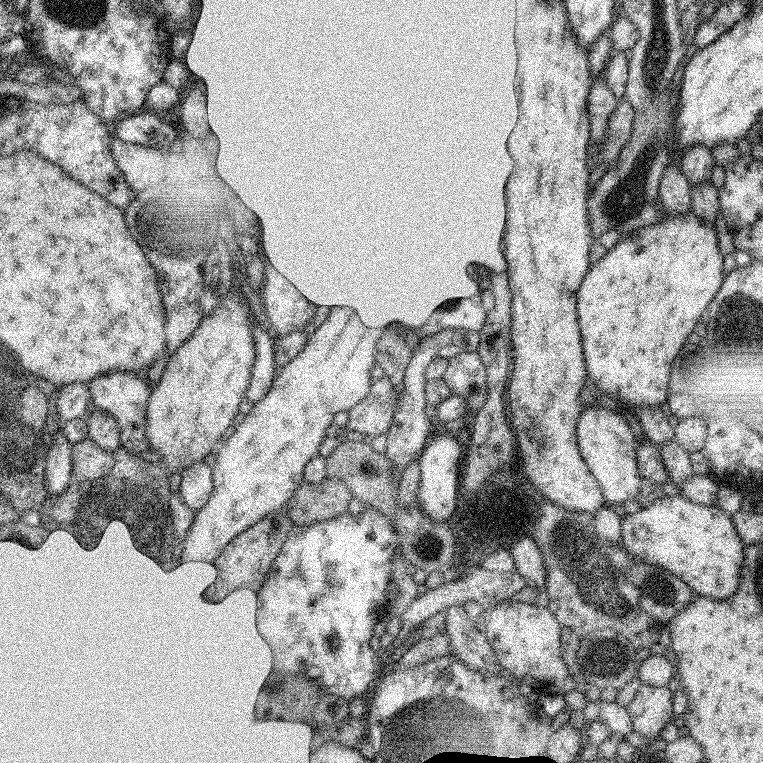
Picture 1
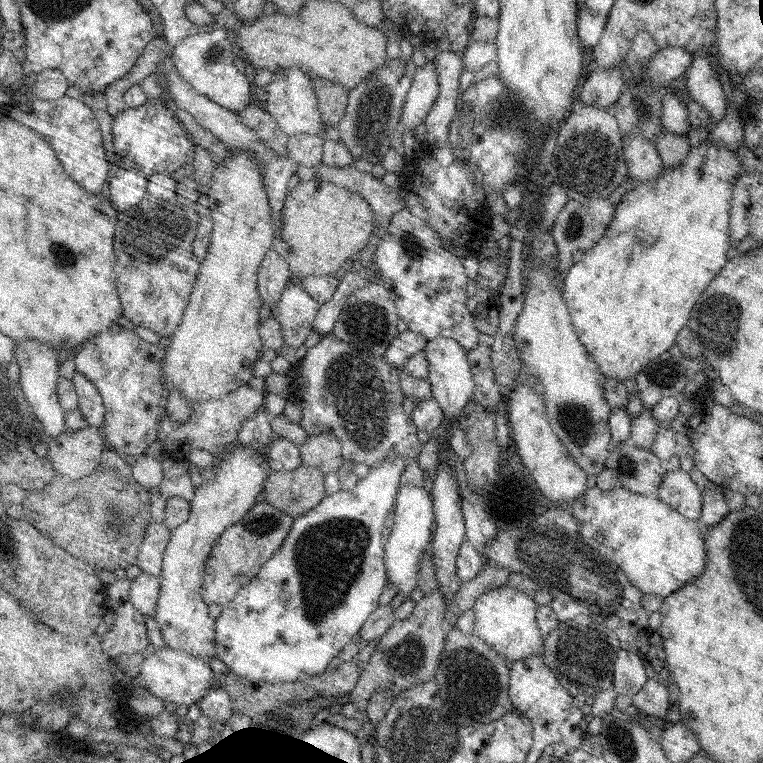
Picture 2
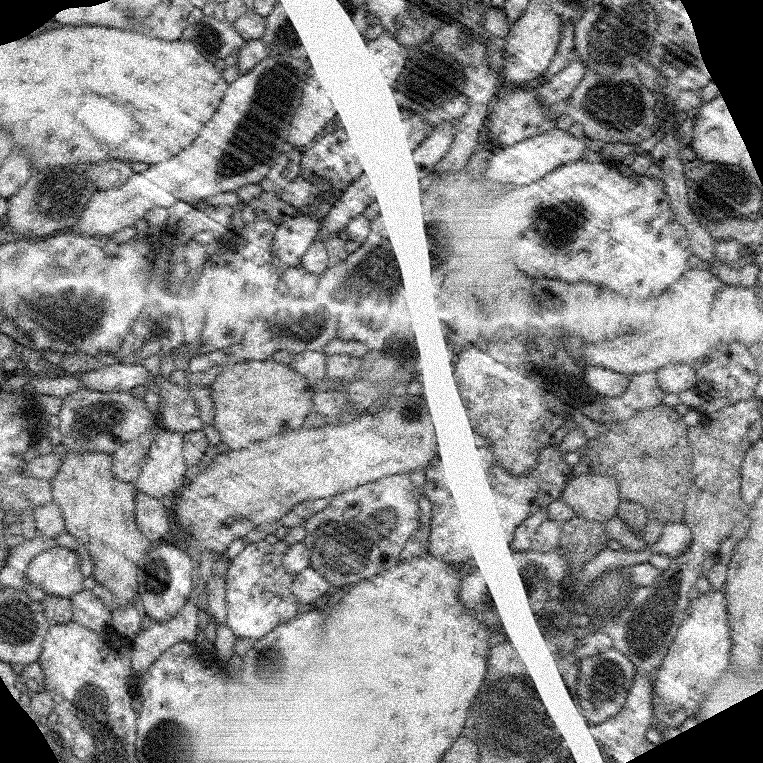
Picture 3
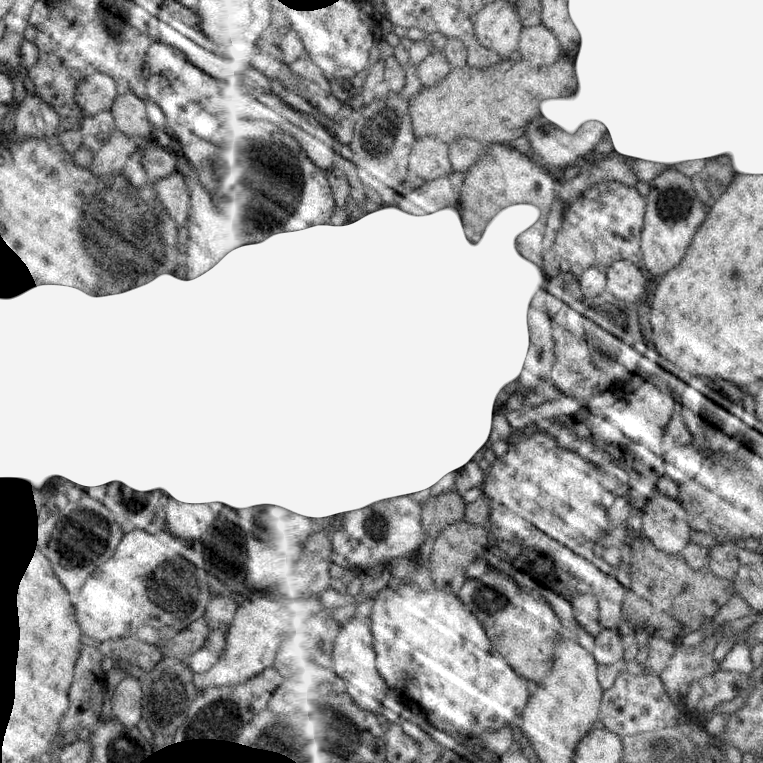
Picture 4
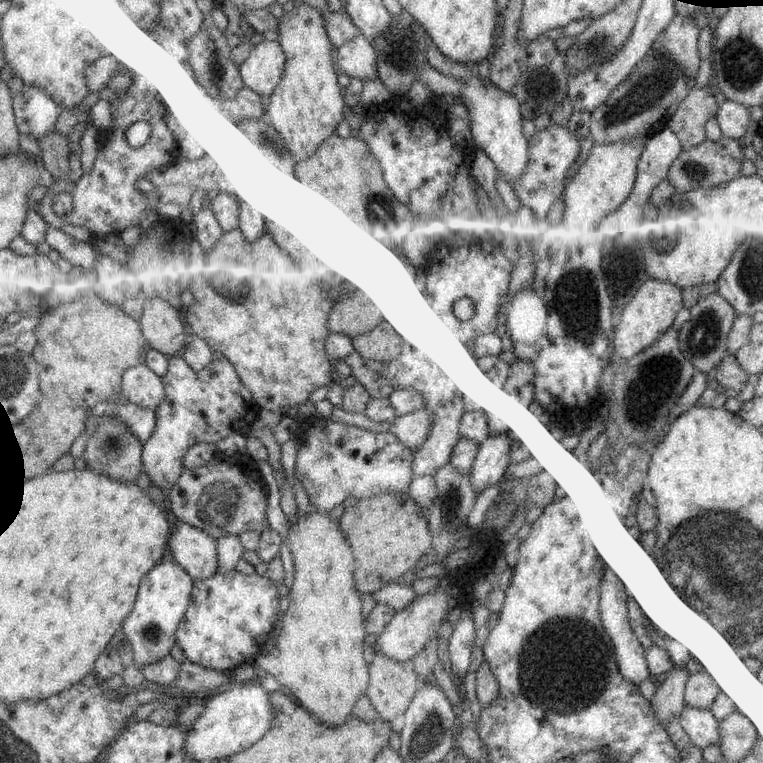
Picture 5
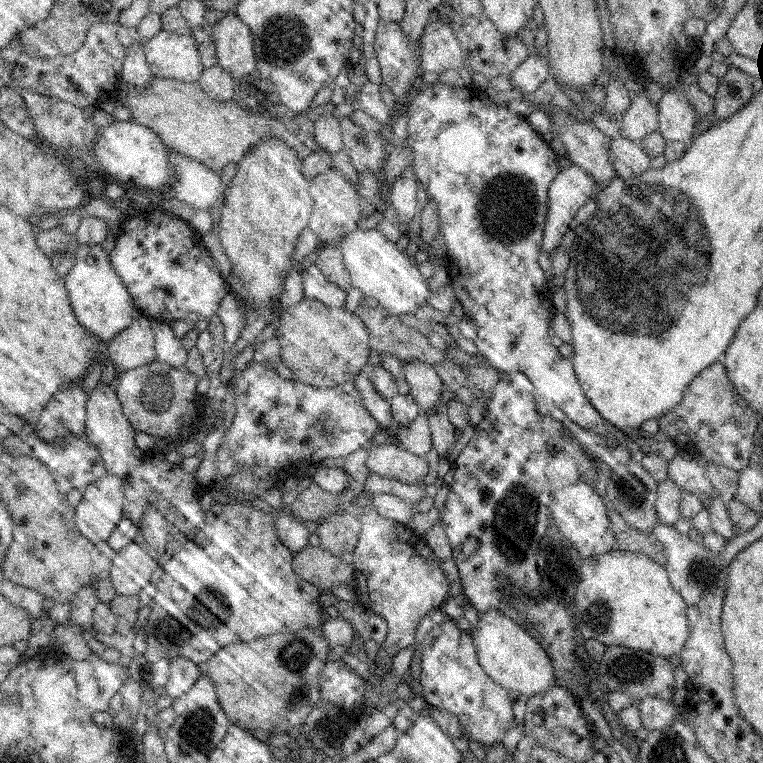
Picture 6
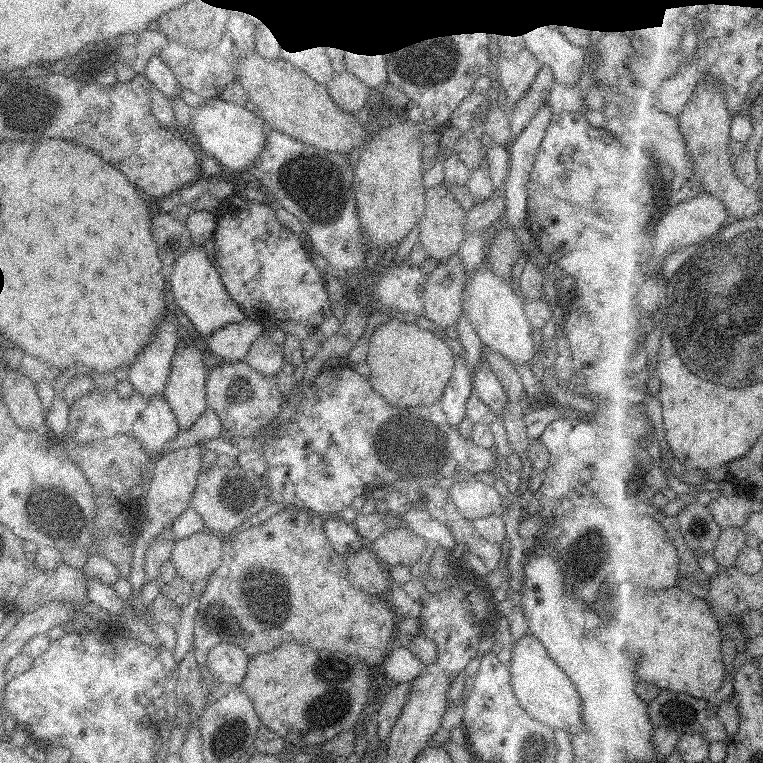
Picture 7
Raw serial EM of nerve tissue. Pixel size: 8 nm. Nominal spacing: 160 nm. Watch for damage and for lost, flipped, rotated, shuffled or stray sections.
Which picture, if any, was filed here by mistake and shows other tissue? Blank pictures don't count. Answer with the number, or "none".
none

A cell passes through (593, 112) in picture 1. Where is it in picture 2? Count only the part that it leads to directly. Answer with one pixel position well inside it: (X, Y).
(603, 87)

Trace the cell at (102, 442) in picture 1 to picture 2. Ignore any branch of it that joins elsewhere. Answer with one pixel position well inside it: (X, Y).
(91, 405)

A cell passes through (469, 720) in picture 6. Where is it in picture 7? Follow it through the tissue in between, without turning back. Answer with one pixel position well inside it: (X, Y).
(520, 753)

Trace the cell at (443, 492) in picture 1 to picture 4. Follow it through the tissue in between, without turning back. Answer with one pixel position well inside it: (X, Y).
(354, 658)

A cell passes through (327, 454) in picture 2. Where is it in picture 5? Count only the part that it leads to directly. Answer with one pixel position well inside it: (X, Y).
(381, 343)

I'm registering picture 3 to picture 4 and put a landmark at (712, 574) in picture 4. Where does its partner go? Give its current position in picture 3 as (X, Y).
(654, 508)

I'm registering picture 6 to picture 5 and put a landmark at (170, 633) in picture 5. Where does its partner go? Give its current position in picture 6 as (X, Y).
(108, 259)

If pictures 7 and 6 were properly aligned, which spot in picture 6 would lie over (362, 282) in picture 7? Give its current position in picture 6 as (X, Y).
(260, 273)

